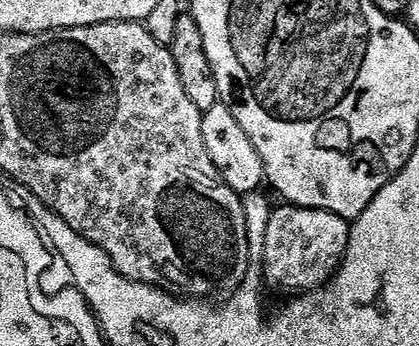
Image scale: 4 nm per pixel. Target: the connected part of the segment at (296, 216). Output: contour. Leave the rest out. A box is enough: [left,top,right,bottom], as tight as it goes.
[262,203,351,295]

